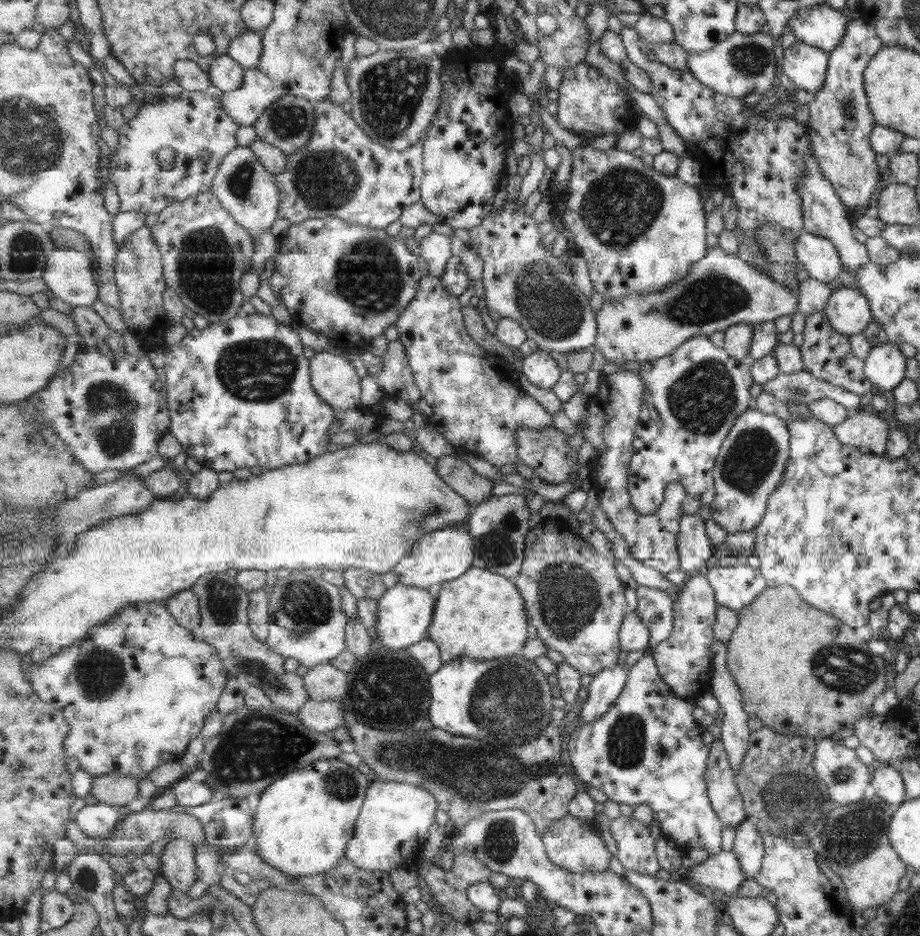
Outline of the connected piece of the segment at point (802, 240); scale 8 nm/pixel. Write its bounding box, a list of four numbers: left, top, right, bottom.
[795,230,841,283]

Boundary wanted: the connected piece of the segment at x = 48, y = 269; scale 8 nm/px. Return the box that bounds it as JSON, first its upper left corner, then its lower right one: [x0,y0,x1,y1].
[42,249,99,307]

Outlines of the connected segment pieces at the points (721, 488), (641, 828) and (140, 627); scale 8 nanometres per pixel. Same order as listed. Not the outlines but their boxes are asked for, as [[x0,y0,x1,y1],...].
[[709,409,789,534],[610,815,662,877],[28,601,229,779]]

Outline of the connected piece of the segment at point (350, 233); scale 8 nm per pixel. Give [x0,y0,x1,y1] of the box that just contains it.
[269,218,425,342]

